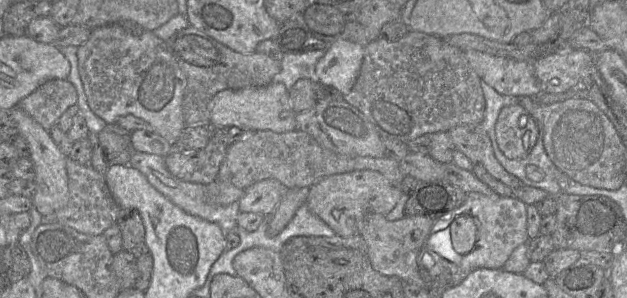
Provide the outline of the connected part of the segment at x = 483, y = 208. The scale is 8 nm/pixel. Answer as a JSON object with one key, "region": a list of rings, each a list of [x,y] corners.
{"region":[[[478,192],[467,193],[466,200],[459,208],[445,215],[438,221],[454,221],[462,214],[471,216],[478,228],[476,246],[463,255],[460,261],[461,276],[466,278],[479,268],[501,269],[513,250],[527,243],[527,205],[513,196],[484,195]]]}

